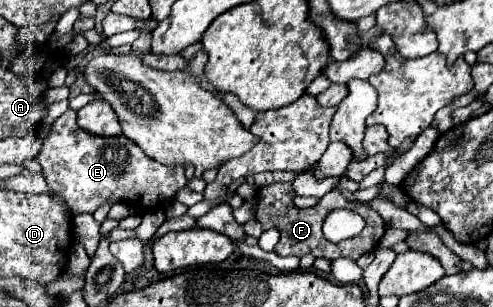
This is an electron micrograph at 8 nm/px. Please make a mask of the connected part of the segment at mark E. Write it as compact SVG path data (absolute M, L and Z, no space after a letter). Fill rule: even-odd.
M72 108L54 122L36 158L48 188L62 196L74 214L96 212L104 202L126 202L148 212L160 204L168 204L174 194L188 184L184 168L156 164L156 160L144 156L140 146L132 144L126 136L96 136L82 130L76 122L76 110Z

